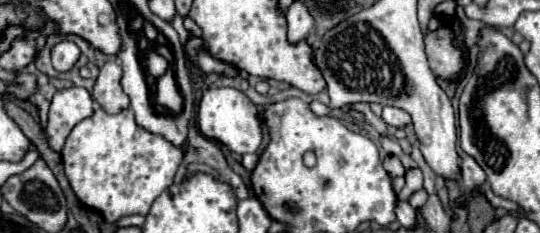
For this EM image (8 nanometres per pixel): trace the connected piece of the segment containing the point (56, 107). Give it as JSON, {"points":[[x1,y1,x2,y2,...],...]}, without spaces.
{"points":[[80,86,62,88,54,94,50,102,48,126,46,126,48,146,54,152,60,152,72,128,94,112,92,106,94,102,92,102,90,92]]}

